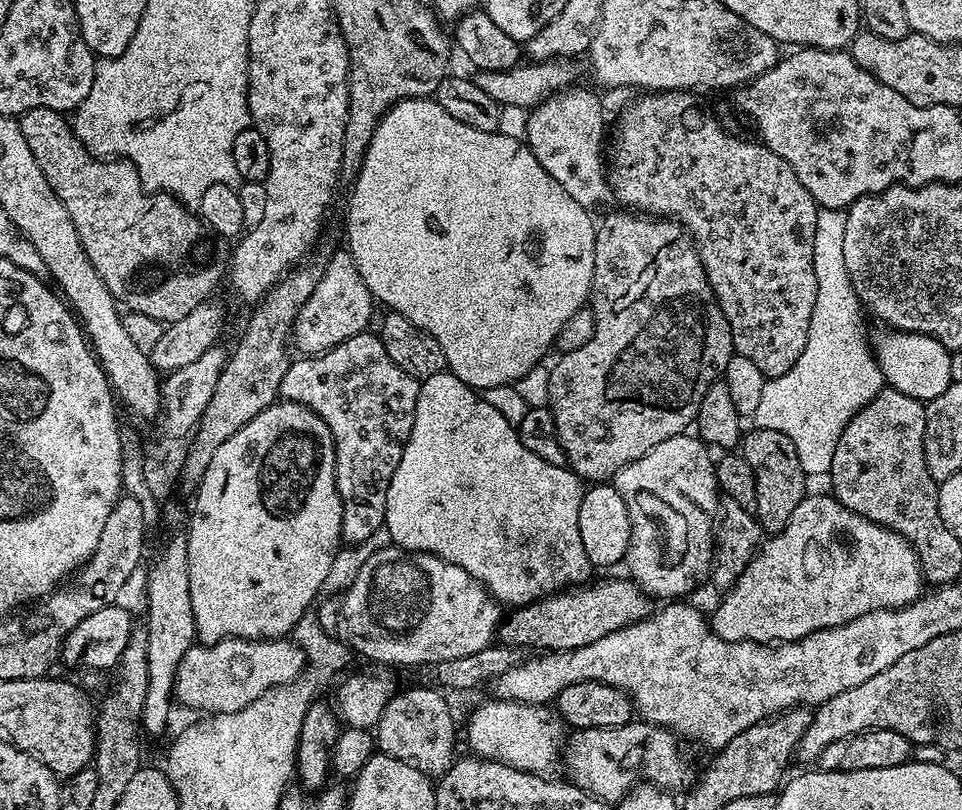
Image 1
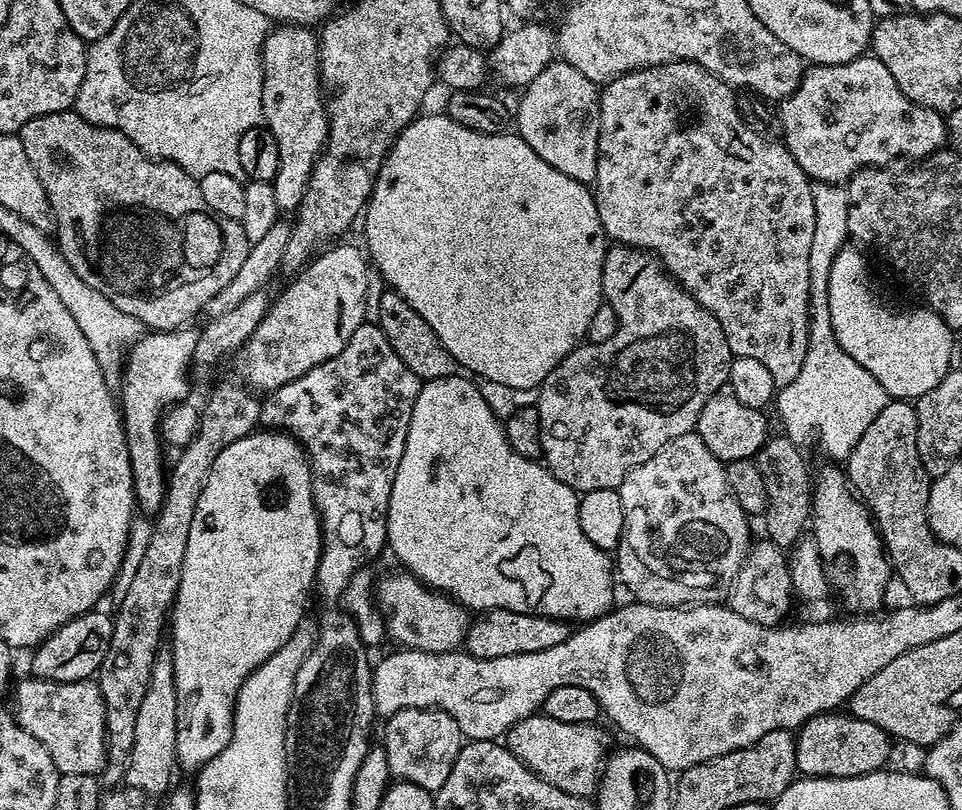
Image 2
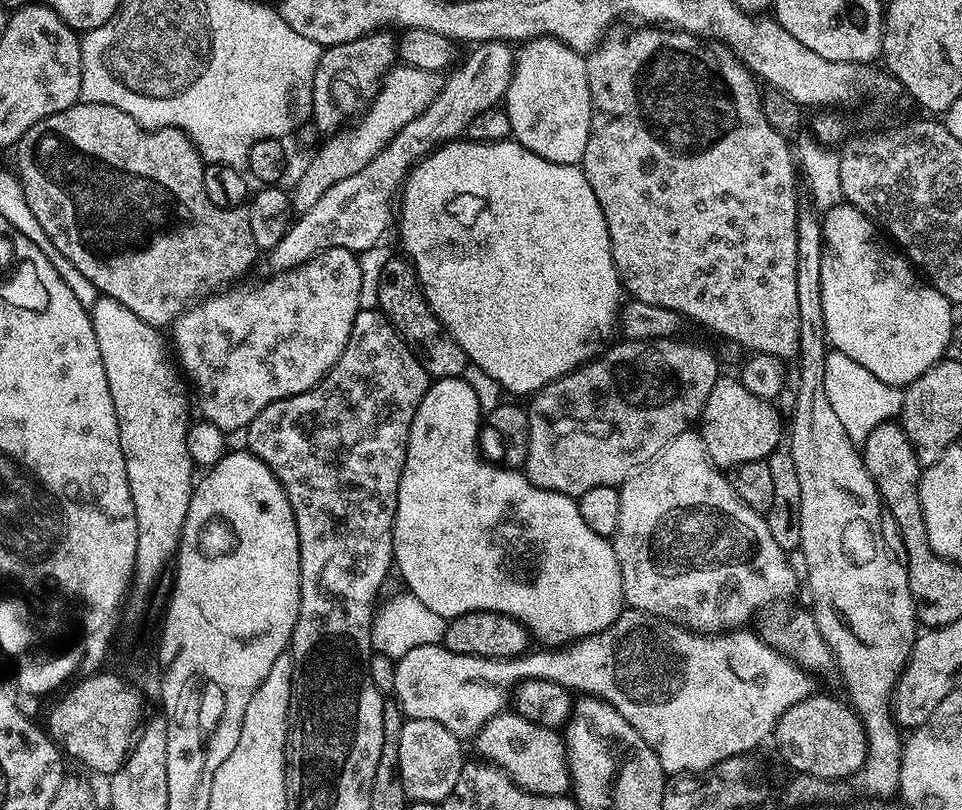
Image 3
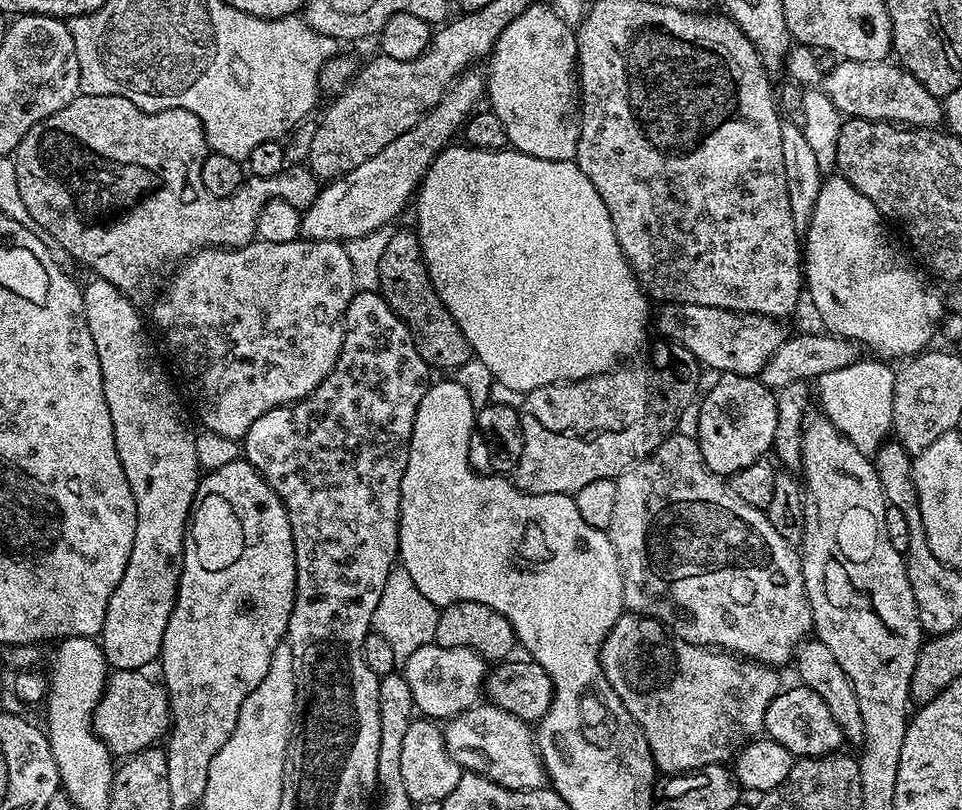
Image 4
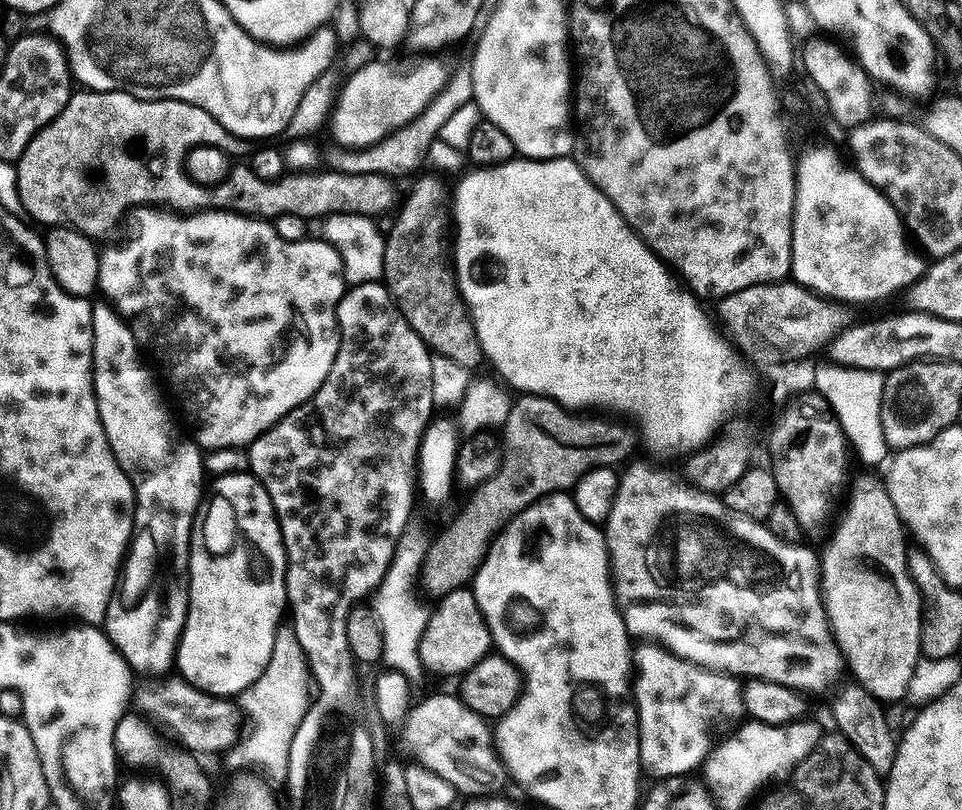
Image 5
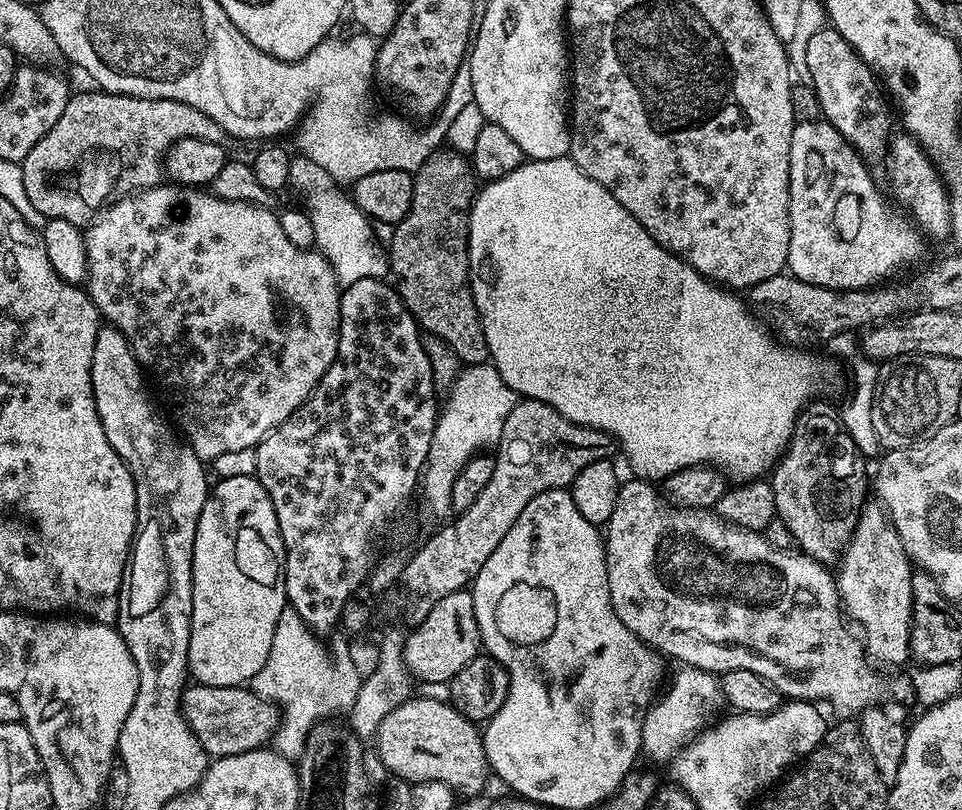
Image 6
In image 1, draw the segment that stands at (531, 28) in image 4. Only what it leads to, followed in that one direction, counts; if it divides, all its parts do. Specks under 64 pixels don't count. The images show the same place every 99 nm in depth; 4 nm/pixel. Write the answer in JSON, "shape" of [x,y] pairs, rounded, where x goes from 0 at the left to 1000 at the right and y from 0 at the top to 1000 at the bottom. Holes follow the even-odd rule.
{"shape":[[[591,106],[569,119],[549,140],[547,177],[555,195],[601,249],[601,254],[621,259],[627,252],[636,252],[638,243],[630,221],[630,198],[624,194],[624,177],[629,177],[628,133],[611,109]]]}

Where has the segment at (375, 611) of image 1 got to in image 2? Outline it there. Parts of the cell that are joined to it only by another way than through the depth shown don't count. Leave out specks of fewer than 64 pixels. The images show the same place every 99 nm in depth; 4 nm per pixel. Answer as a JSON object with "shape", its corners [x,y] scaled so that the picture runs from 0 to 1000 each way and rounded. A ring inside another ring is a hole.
{"shape":[[[415,704],[399,717],[394,717],[389,731],[390,744],[399,762],[399,773],[402,784],[413,790],[417,801],[429,800],[436,805],[473,805],[482,794],[482,785],[486,781],[489,760],[485,754],[469,736],[450,728],[440,720],[433,711],[423,704]]]}

